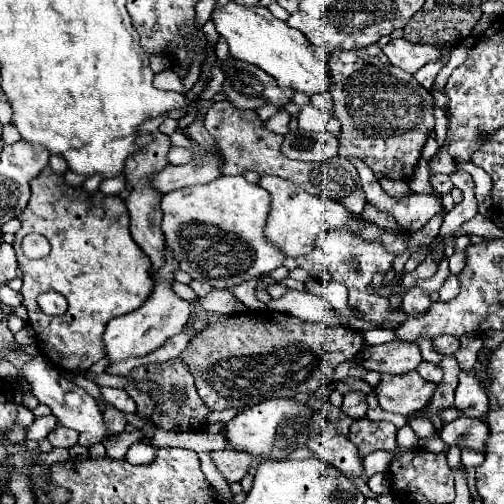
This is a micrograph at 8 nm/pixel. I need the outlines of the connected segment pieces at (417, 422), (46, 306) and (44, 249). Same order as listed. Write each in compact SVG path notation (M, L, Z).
M421 414L409 416L409 426L415 430L415 434L417 434L419 438L437 438L437 436L439 436L439 432L435 430L435 426L429 424L429 420L423 418Z
M54 291L41 294L37 302L41 310L50 316L61 316L68 308L65 297Z
M29 234L23 240L23 252L29 258L43 258L43 256L49 254L49 242L43 236L39 236L39 234Z

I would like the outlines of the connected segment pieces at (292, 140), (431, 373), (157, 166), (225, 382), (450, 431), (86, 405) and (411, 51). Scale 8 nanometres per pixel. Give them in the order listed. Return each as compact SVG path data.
M293 128L285 134L281 152L291 160L303 162L323 162L337 156L339 142L331 132L301 132Z
M421 362L421 364L419 364L419 368L417 368L417 372L419 372L425 380L435 382L435 384L441 384L441 380L443 380L443 370L441 370L441 366L439 366L439 364Z
M159 132L153 134L155 136L155 142L141 148L141 152L137 152L135 156L131 156L127 162L127 168L125 168L125 178L127 178L127 198L125 198L125 204L129 208L129 216L133 220L131 224L131 236L133 240L139 244L139 248L151 258L151 264L153 264L153 270L159 270L163 264L165 264L165 236L161 232L161 220L163 220L163 212L159 208L159 202L161 202L161 196L159 192L149 184L151 176L155 172L159 172L161 168L167 166L167 150L171 146L169 142L169 136L163 136Z
M243 312L233 314L229 318L215 318L201 334L197 334L189 346L181 352L183 362L189 364L191 374L195 378L197 392L201 400L211 410L229 410L229 408L245 408L269 398L287 398L299 392L315 392L317 388L331 384L333 372L339 362L353 358L363 348L363 336L357 330L347 326L323 326L303 322L295 316L281 312Z
M467 416L447 422L441 428L441 440L445 440L449 446L471 448L481 454L487 448L487 438L489 438L487 424L483 420L469 420Z
M43 354L31 358L29 362L23 364L23 368L21 368L21 378L23 378L25 382L29 382L31 392L37 396L37 400L39 400L41 404L47 404L47 406L51 408L51 412L53 412L53 416L59 420L59 424L63 424L63 426L73 428L73 430L79 432L79 444L81 444L81 446L89 448L91 444L103 442L103 438L109 436L109 432L107 432L107 428L105 428L105 424L103 424L103 416L101 416L101 410L99 410L97 402L95 402L83 388L79 388L77 384L65 380L65 378L61 376L61 372L59 372Z
M393 38L387 46L383 46L383 54L389 58L393 66L403 68L411 74L415 74L423 64L441 58L441 52L435 46L413 44L405 38Z

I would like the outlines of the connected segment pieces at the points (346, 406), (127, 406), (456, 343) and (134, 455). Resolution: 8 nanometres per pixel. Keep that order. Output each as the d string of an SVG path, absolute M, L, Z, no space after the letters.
M347 392L343 398L341 410L351 418L365 418L367 416L367 400L363 392Z
M103 388L103 396L117 410L121 410L121 412L135 412L135 400L129 398L125 390L119 390L119 388Z
M437 336L437 338L433 338L433 346L437 348L439 354L453 356L459 350L461 340L457 336Z
M145 440L135 442L127 450L127 462L131 464L151 464L155 460L157 448L153 444L145 444Z

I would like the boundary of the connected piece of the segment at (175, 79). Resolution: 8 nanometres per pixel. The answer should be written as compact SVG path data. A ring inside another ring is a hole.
M163 70L163 72L155 74L155 80L153 80L153 82L157 82L159 88L171 88L173 92L185 94L185 88L183 88L181 78L179 78L175 72L171 72L171 70Z

